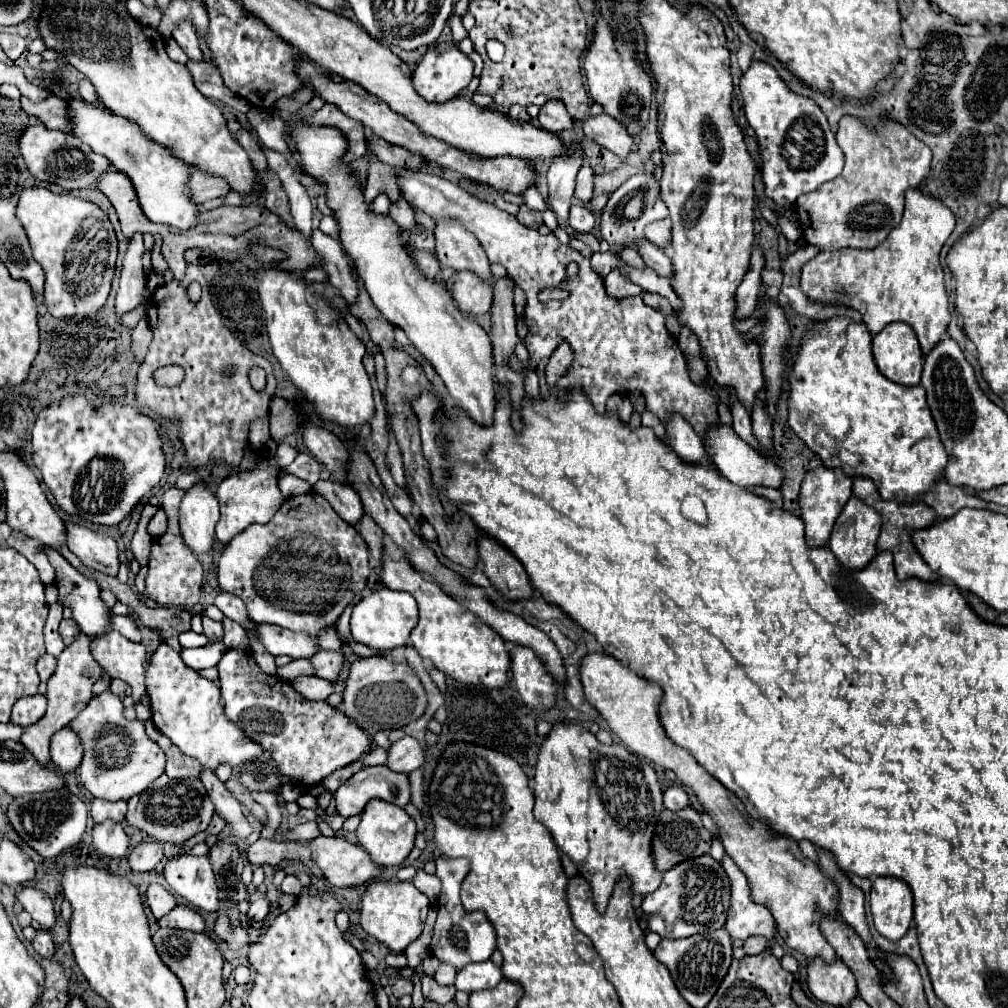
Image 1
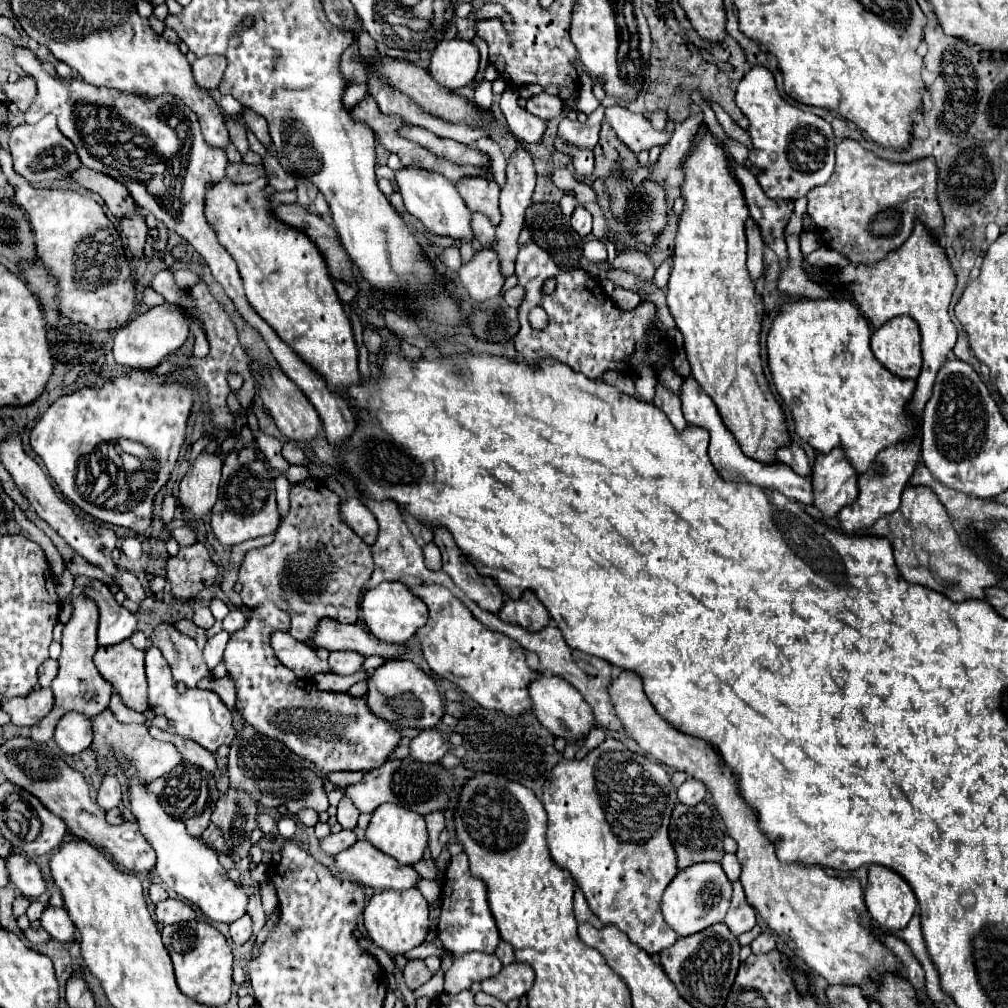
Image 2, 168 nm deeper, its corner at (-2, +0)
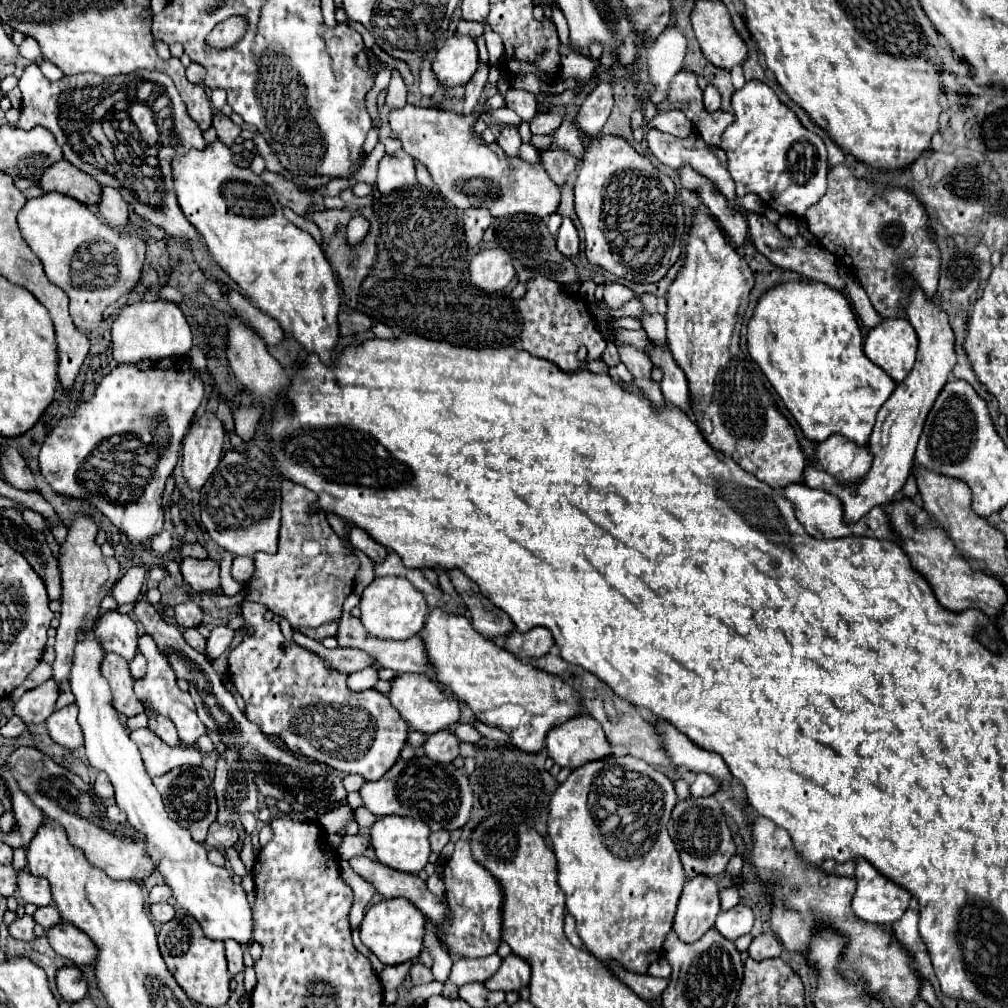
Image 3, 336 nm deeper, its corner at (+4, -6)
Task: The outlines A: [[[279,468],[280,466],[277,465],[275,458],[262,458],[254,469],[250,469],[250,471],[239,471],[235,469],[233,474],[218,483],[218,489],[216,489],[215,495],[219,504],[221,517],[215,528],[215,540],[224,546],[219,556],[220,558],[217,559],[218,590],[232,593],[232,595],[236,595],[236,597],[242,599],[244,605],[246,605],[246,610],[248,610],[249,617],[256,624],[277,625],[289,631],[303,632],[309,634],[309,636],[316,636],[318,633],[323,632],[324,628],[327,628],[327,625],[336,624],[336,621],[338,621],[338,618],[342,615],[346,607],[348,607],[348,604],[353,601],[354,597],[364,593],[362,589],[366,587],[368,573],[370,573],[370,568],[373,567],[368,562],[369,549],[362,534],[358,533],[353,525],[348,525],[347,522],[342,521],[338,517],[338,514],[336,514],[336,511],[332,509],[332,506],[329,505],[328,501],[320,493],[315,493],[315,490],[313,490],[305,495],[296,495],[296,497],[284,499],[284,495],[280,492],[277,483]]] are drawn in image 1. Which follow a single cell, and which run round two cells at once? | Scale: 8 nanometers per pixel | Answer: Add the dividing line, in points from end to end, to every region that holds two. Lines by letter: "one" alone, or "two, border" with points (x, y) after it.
A: two, border (284, 499), (267, 522), (264, 524), (250, 524), (224, 546)

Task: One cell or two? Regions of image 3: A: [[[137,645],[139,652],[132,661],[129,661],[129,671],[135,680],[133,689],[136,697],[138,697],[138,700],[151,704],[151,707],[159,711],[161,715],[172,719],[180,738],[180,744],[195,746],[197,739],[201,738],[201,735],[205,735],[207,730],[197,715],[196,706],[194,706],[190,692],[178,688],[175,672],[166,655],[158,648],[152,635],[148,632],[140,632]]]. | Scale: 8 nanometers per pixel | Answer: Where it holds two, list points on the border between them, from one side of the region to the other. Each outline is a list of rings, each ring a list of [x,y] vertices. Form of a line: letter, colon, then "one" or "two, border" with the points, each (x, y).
A: two, border (138, 652), (145, 659), (146, 671), (142, 678), (135, 680)

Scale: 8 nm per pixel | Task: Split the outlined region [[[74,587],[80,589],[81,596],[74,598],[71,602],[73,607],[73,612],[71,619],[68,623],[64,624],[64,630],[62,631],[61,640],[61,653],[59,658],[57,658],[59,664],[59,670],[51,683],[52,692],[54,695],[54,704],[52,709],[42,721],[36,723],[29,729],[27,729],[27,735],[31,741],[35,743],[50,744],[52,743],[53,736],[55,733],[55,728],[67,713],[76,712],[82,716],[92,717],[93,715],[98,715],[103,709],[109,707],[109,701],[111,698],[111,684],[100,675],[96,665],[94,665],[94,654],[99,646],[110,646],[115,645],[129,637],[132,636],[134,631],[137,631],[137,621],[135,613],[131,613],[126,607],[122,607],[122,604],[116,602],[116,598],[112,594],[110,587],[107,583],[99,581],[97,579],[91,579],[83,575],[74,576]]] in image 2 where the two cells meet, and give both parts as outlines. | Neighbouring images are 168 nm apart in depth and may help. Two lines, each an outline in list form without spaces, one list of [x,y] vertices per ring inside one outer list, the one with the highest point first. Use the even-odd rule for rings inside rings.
[[[83,575],[74,576],[74,587],[80,589],[81,596],[94,601],[99,613],[97,641],[99,646],[115,645],[132,636],[137,631],[135,613],[116,602],[107,583]]]
[[[78,596],[71,602],[73,612],[68,623],[64,624],[61,640],[61,653],[57,658],[59,670],[51,683],[54,695],[52,709],[42,721],[27,729],[27,735],[35,743],[52,743],[55,728],[67,713],[76,712],[82,716],[92,717],[98,715],[103,709],[109,707],[111,698],[111,684],[100,675],[96,665],[94,665],[94,654],[99,648],[97,641],[97,627],[99,623],[99,613],[94,601],[86,596]]]

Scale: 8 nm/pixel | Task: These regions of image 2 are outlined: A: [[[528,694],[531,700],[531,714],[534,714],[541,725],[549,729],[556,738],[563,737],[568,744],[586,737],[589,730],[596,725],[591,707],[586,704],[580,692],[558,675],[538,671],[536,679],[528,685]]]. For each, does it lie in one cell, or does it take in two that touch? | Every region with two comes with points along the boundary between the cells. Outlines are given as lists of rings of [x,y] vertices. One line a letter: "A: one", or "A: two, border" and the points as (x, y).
A: one

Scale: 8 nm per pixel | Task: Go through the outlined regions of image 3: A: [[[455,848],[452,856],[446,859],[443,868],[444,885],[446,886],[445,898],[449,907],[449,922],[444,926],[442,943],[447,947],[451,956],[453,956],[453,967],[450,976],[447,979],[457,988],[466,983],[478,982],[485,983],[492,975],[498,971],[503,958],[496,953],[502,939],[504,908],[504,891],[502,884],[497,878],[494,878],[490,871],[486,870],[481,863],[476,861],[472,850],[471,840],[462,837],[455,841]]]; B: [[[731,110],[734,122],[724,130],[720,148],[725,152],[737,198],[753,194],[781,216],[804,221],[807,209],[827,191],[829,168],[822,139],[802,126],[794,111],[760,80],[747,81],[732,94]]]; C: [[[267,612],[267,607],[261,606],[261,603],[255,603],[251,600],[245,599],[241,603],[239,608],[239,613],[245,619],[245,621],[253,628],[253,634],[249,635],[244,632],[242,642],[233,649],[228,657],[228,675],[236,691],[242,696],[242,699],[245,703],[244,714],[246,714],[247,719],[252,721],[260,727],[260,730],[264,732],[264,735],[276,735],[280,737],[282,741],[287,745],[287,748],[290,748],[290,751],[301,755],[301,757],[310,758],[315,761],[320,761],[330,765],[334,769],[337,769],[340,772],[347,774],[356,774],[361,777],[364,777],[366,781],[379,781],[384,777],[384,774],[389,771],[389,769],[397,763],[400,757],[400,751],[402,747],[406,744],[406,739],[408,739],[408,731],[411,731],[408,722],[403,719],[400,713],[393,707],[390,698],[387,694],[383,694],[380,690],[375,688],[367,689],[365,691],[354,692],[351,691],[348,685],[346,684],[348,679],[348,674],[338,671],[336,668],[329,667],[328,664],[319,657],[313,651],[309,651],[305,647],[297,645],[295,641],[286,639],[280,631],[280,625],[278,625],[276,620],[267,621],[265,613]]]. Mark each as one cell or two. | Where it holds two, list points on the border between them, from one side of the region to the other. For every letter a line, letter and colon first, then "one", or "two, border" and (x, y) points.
A: two, border (495, 953), (482, 957), (461, 956), (454, 959)
B: one
C: one

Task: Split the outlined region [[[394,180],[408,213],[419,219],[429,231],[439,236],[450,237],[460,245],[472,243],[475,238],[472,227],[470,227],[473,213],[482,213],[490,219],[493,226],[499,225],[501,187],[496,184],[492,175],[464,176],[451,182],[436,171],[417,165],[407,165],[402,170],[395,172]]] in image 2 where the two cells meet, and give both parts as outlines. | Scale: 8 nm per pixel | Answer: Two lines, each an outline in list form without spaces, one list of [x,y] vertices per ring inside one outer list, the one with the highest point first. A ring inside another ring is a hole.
[[[407,165],[402,170],[395,172],[394,180],[408,213],[419,219],[429,231],[439,236],[450,237],[460,245],[474,241],[475,236],[470,227],[473,213],[454,188],[453,182],[449,181],[447,177],[417,165]]]
[[[492,175],[464,176],[453,184],[472,213],[482,213],[490,219],[493,226],[499,225],[501,187],[496,184]]]

